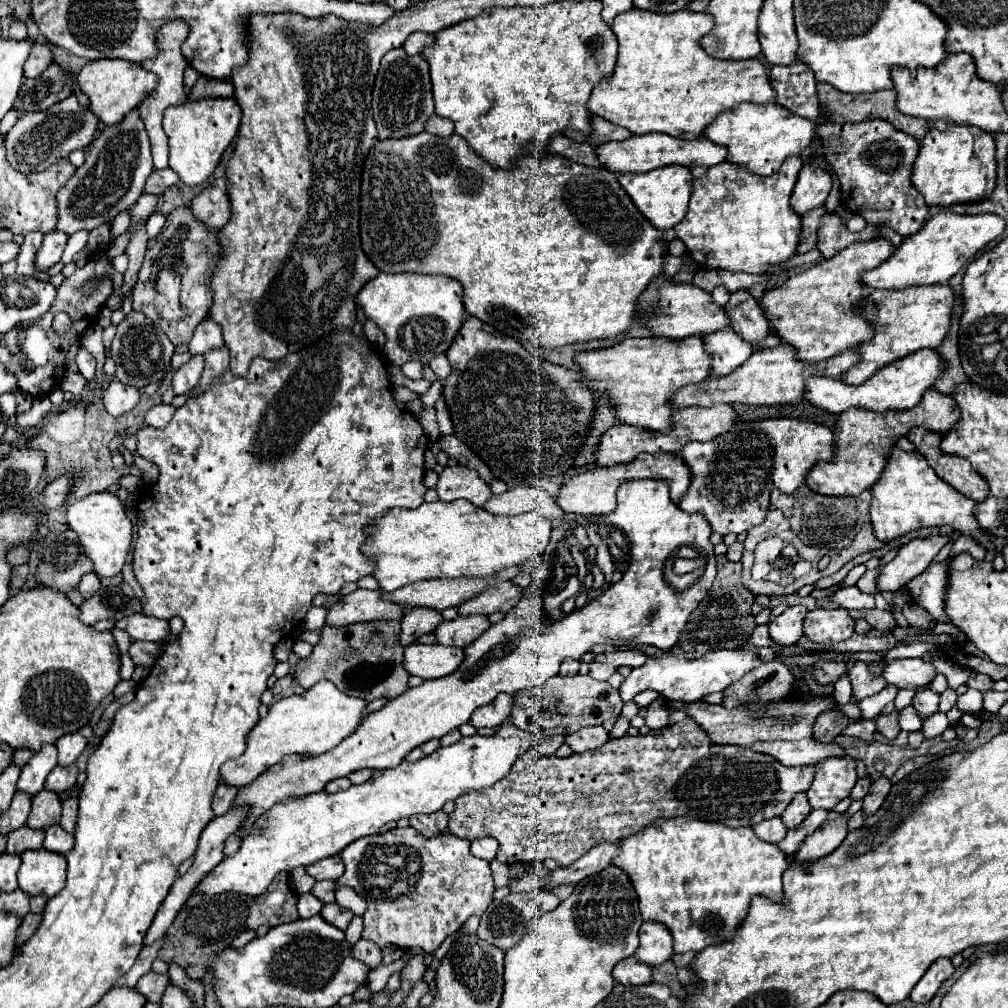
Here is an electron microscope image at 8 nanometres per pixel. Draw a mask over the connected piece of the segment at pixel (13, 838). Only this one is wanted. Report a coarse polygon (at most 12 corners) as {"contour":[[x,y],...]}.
{"contour":[[28,826],[8,834],[8,854],[40,850],[42,830]]}

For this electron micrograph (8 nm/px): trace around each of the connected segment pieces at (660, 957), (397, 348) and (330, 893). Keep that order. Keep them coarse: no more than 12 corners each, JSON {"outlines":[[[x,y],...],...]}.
{"outlines":[[[644,922],[634,958],[660,966],[672,956],[672,934]],[[386,274],[356,302],[392,364],[448,352],[466,318],[458,280]],[[316,882],[312,894],[322,902],[334,902],[336,882]]]}

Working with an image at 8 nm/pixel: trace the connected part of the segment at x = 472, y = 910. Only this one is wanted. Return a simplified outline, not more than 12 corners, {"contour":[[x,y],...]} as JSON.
{"contour":[[450,832],[358,838],[362,938],[434,950],[494,894]]}

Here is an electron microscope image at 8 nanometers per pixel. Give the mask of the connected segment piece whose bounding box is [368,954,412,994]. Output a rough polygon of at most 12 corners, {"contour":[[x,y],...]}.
{"contour":[[404,954],[396,962],[370,970],[368,988],[372,994],[386,986],[390,974],[400,972],[412,958]]}

